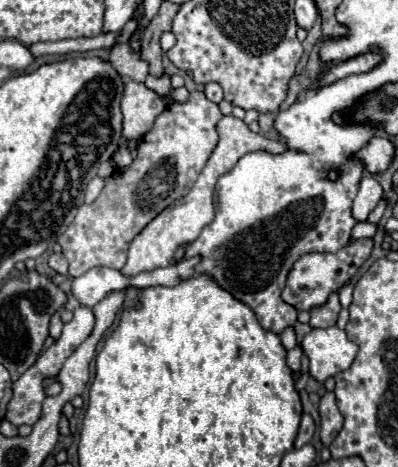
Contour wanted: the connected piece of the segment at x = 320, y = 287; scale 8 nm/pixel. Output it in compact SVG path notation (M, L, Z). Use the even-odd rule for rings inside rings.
M362 238L362 240L352 240L350 244L346 244L344 248L340 248L334 254L332 252L304 254L290 270L282 298L288 304L292 304L296 310L310 310L312 306L324 304L332 292L338 292L356 274L356 270L364 264L364 260L370 256L370 252L372 252L372 240Z

